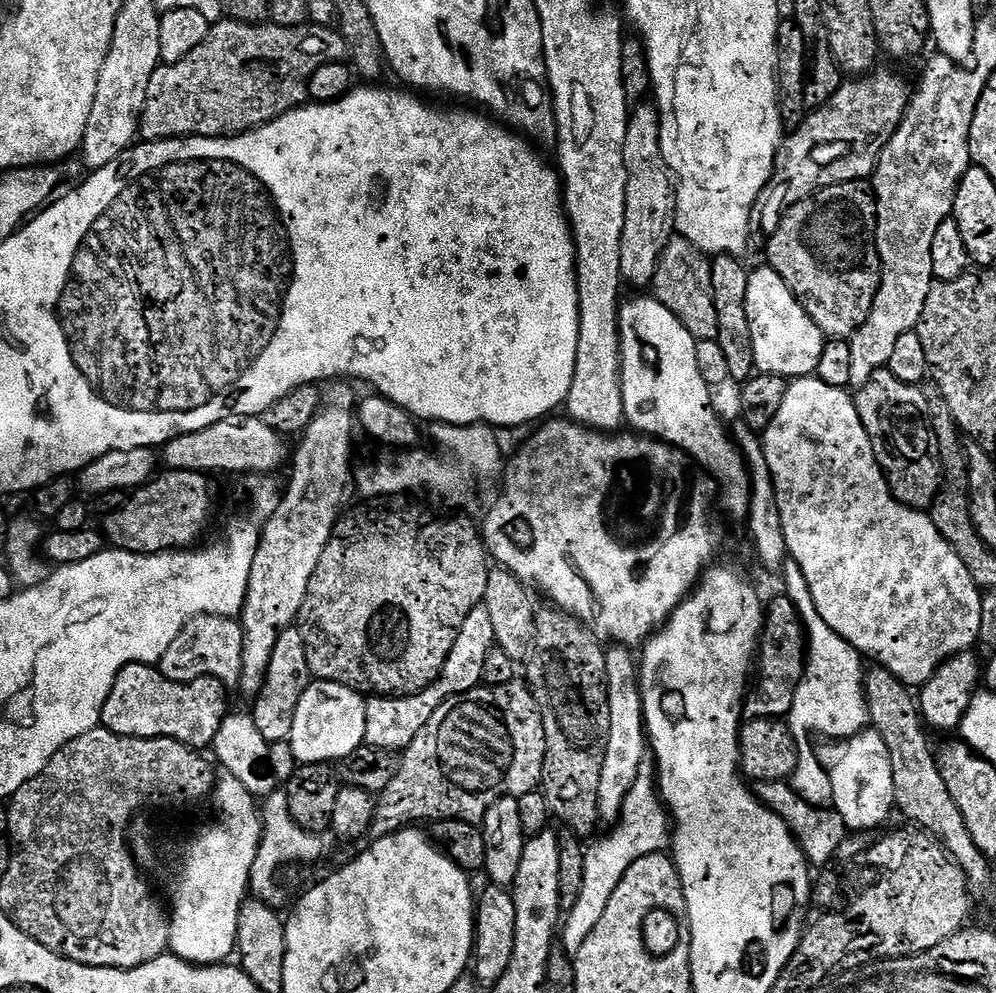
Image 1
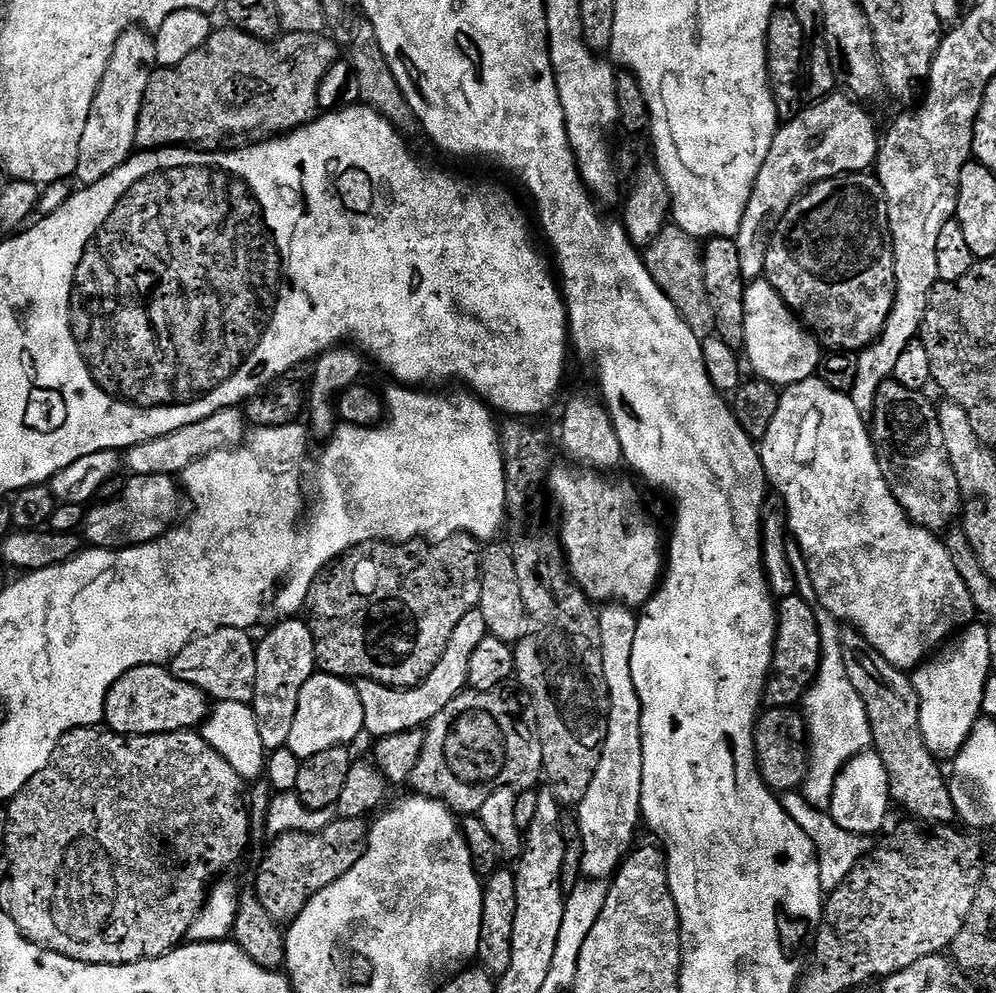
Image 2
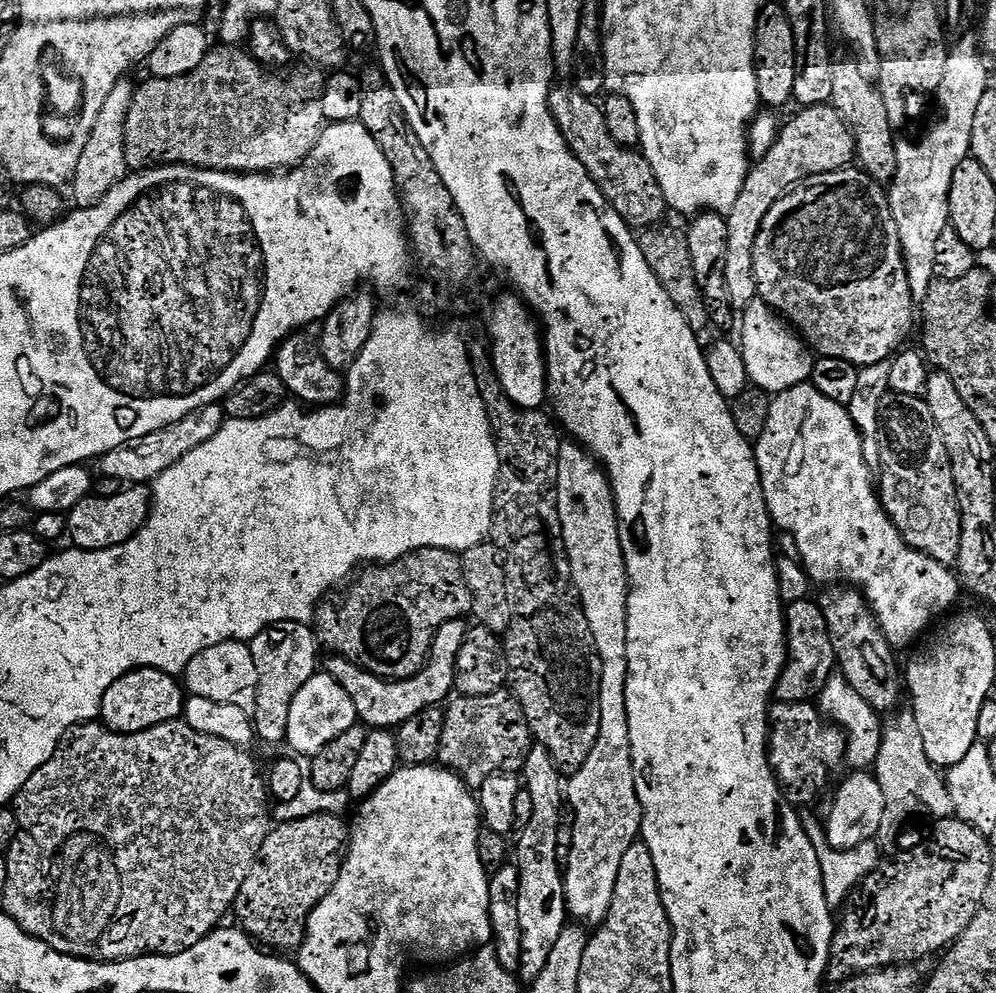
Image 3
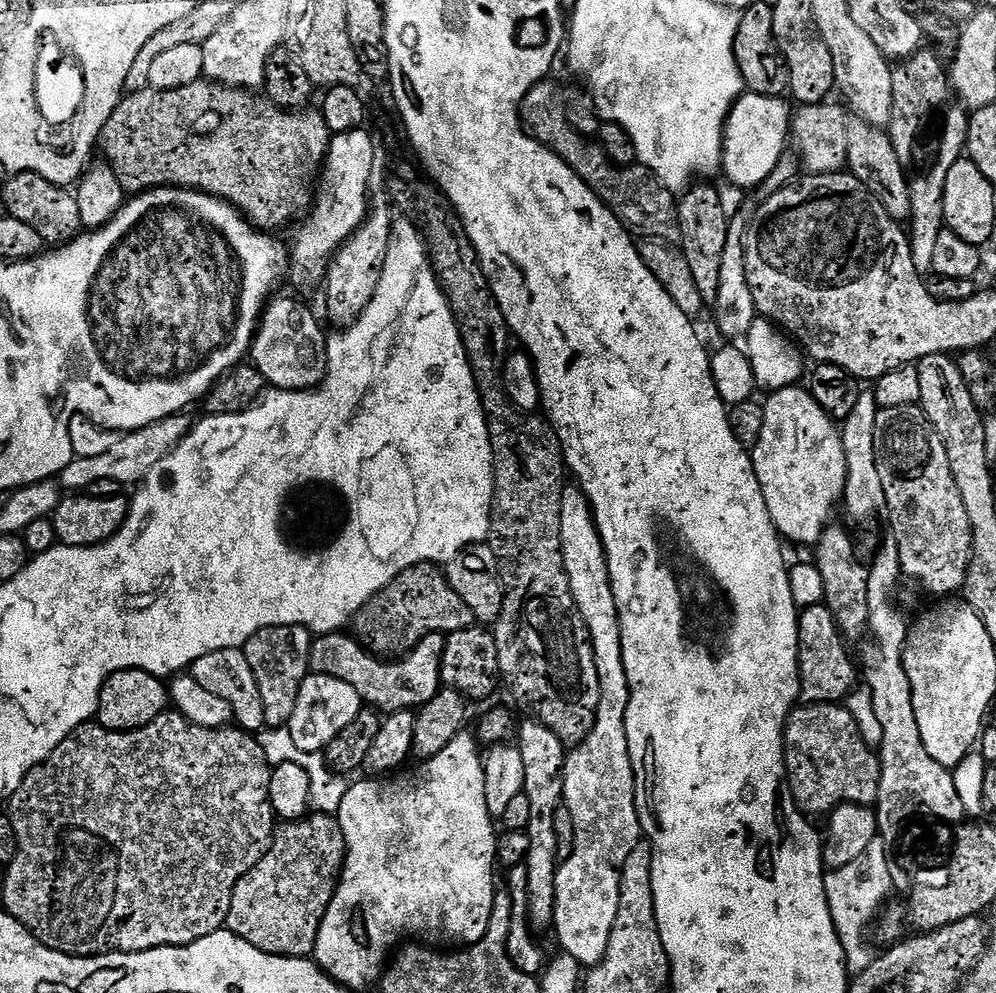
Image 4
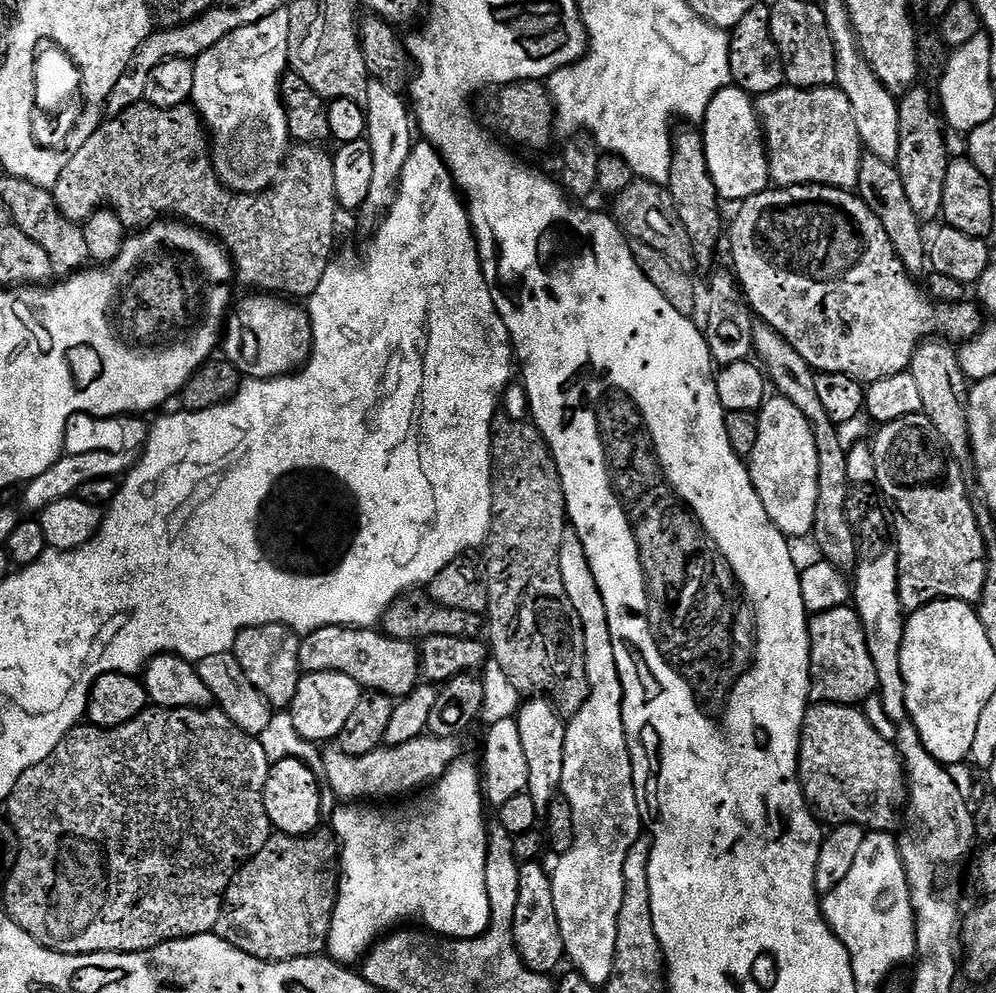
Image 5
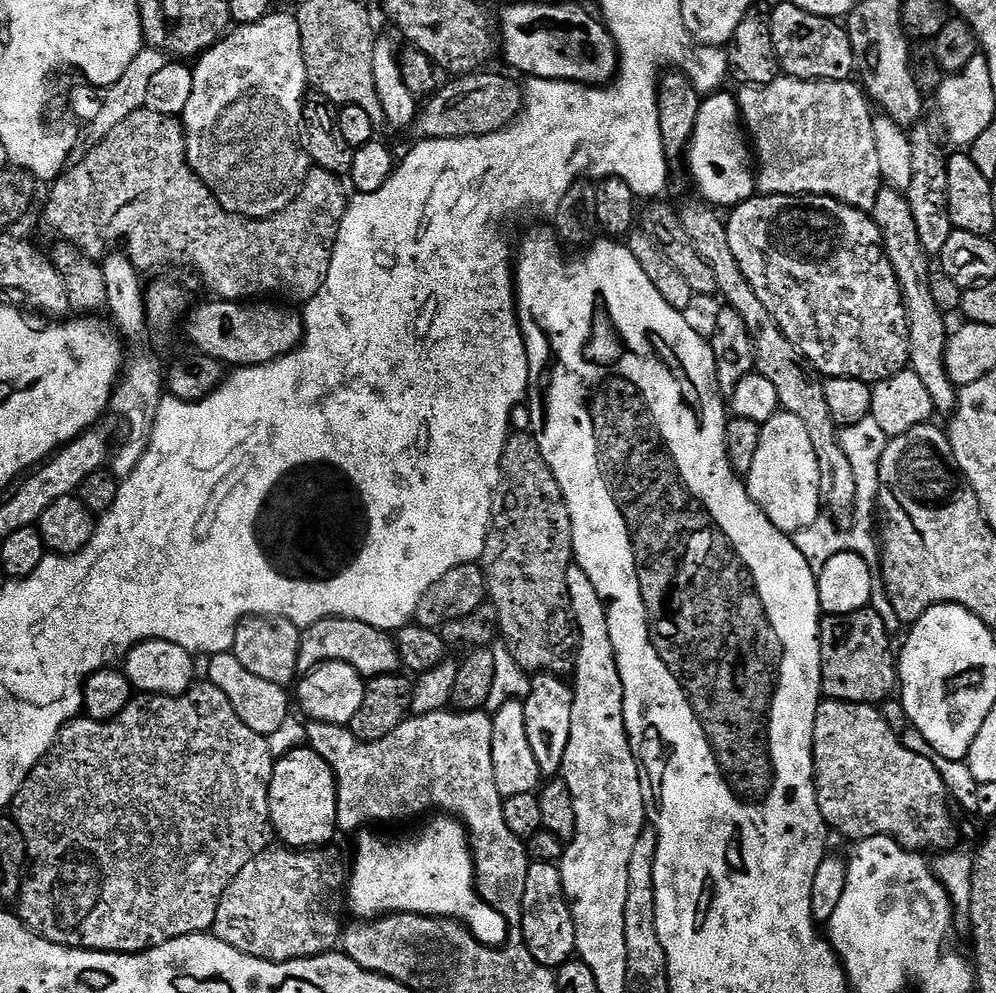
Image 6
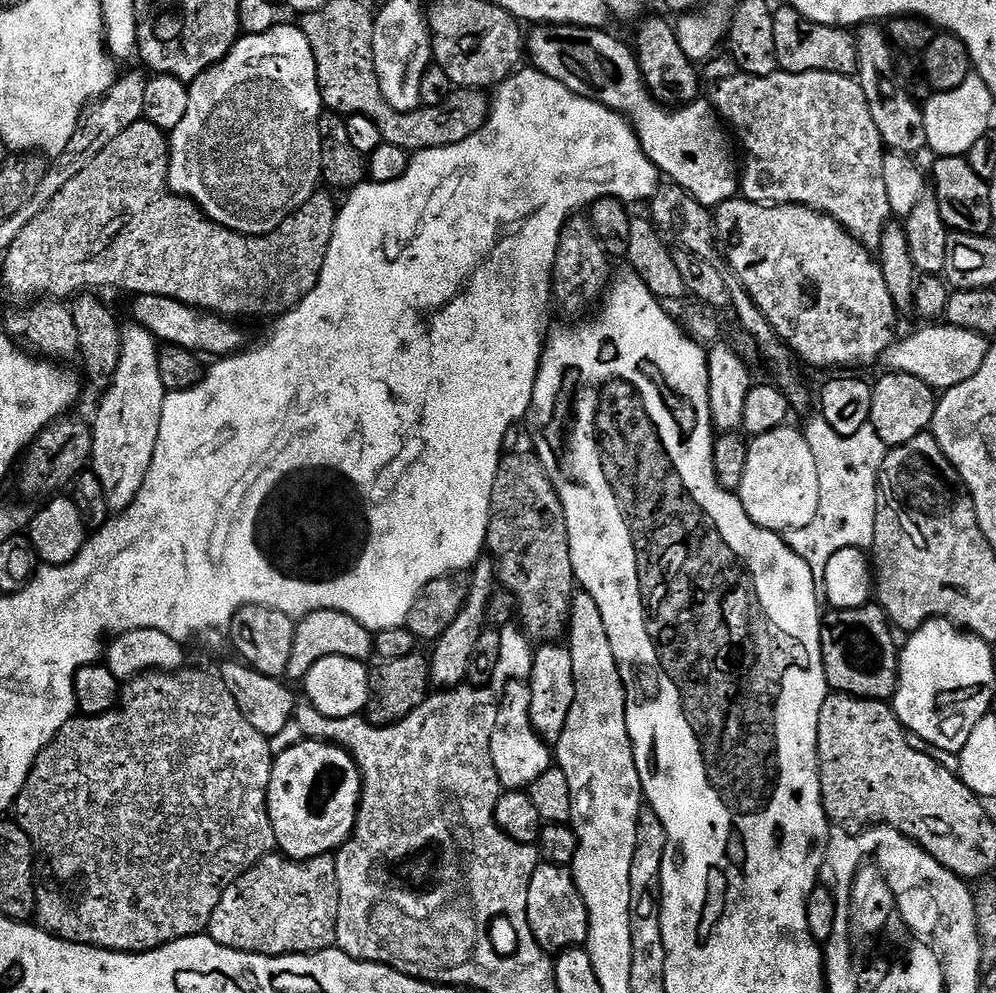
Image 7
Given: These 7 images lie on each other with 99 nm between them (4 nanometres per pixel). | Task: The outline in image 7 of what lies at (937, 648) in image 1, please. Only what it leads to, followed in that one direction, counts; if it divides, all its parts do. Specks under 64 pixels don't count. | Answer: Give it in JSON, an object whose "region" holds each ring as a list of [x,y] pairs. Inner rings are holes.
{"region":[[[792,427],[775,428],[749,443],[746,474],[738,493],[746,514],[759,528],[781,534],[810,526],[820,501],[818,466],[810,454],[810,442],[799,427]]]}

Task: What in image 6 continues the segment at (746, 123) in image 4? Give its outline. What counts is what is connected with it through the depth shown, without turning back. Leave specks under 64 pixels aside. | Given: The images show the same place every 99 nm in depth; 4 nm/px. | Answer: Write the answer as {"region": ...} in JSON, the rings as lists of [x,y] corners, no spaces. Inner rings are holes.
{"region":[[[725,90],[705,95],[700,101],[698,122],[688,143],[686,165],[701,197],[713,206],[731,210],[757,195],[754,152],[740,119],[737,97]],[[721,204],[721,205],[720,205]],[[724,207],[724,208],[723,208]]]}

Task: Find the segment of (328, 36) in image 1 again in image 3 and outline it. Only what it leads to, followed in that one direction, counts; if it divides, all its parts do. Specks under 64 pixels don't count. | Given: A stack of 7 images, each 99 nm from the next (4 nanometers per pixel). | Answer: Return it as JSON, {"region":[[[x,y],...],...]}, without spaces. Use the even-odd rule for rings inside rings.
{"region":[[[219,46],[209,51],[208,57],[190,74],[182,74],[178,78],[158,78],[152,76],[144,85],[137,87],[132,93],[130,110],[126,114],[126,162],[129,169],[143,170],[145,168],[160,168],[164,164],[189,164],[195,168],[209,168],[219,172],[267,172],[269,174],[289,168],[297,168],[304,159],[318,146],[318,138],[322,138],[326,121],[322,114],[322,94],[324,93],[325,73],[316,66],[293,67],[287,74],[269,70],[259,64],[252,53],[240,46]]]}

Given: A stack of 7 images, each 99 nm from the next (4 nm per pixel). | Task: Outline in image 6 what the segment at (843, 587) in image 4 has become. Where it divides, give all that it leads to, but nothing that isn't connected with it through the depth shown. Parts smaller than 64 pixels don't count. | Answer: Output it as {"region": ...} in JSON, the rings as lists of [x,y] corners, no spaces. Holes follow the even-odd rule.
{"region":[[[703,198],[685,199],[684,205],[679,205],[678,211],[682,230],[686,230],[690,242],[694,242],[694,250],[702,257],[702,262],[710,265],[710,270],[717,280],[717,293],[722,297],[727,307],[733,308],[746,322],[746,330],[750,334],[750,342],[754,346],[756,359],[755,371],[762,378],[767,378],[774,385],[778,394],[781,409],[794,418],[799,418],[810,433],[810,442],[814,446],[814,458],[818,458],[818,486],[820,487],[820,502],[825,509],[832,511],[831,519],[836,522],[849,519],[856,503],[857,486],[854,482],[854,470],[850,470],[850,460],[842,450],[836,423],[830,418],[830,409],[826,407],[826,390],[824,380],[813,368],[810,361],[793,346],[782,334],[778,322],[762,306],[762,298],[754,294],[754,286],[746,282],[746,274],[742,274],[742,266],[738,266],[738,258],[734,258],[734,250],[730,250],[728,225],[725,217],[713,205]],[[688,200],[688,201],[687,201]],[[717,212],[717,213],[716,213]]]}

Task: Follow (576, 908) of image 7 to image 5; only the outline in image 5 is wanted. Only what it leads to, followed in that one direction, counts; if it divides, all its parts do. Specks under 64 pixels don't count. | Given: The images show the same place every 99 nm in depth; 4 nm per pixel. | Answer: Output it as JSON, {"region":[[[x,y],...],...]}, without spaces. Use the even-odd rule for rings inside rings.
{"region":[[[543,863],[520,865],[518,874],[518,906],[514,909],[514,942],[522,962],[530,970],[538,974],[548,976],[559,966],[565,963],[564,943],[562,942],[562,930],[558,922],[558,913],[554,910],[554,890],[552,889],[552,878],[549,869],[543,868]]]}

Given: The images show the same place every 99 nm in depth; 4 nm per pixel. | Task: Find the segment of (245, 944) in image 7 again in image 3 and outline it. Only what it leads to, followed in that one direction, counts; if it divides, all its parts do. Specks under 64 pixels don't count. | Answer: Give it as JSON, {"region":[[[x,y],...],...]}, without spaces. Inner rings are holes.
{"region":[[[316,812],[313,816],[277,823],[269,831],[234,905],[234,916],[240,919],[239,927],[249,937],[284,954],[291,948],[292,951],[299,949],[308,934],[310,914],[318,902],[330,894],[334,882],[338,882],[344,857],[348,854],[350,828],[344,822],[328,812]]]}

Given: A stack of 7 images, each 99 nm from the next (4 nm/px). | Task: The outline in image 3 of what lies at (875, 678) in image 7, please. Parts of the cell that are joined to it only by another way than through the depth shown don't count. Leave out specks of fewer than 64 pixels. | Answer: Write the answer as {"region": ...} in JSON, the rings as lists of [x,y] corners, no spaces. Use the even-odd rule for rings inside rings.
{"region":[[[809,598],[787,605],[784,609],[784,631],[786,659],[776,683],[775,699],[782,704],[807,704],[815,701],[838,668],[834,646],[830,646],[830,630],[826,630],[826,618],[819,603]]]}

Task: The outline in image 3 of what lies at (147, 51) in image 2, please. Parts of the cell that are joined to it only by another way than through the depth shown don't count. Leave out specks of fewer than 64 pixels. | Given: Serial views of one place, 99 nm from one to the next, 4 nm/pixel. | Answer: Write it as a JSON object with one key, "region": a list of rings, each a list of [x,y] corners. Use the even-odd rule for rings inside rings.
{"region":[[[125,78],[110,90],[110,98],[106,98],[106,103],[102,105],[102,110],[98,114],[98,122],[94,122],[94,128],[90,130],[90,138],[86,146],[82,146],[82,158],[78,158],[78,170],[70,178],[72,184],[72,196],[81,208],[92,208],[114,186],[118,186],[129,175],[130,169],[126,162],[126,114],[130,110],[134,84],[131,79]]]}

